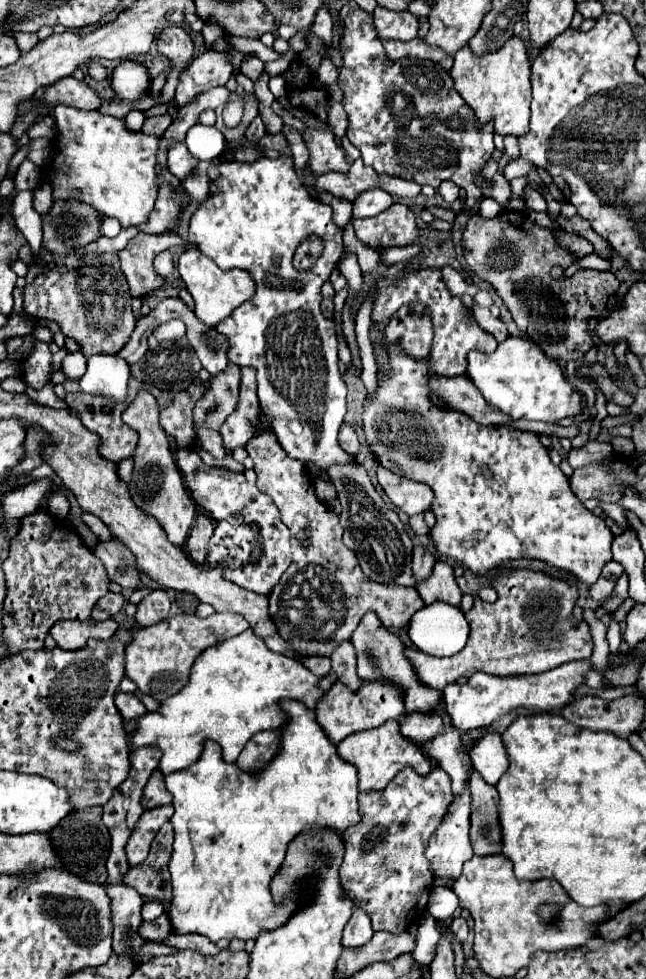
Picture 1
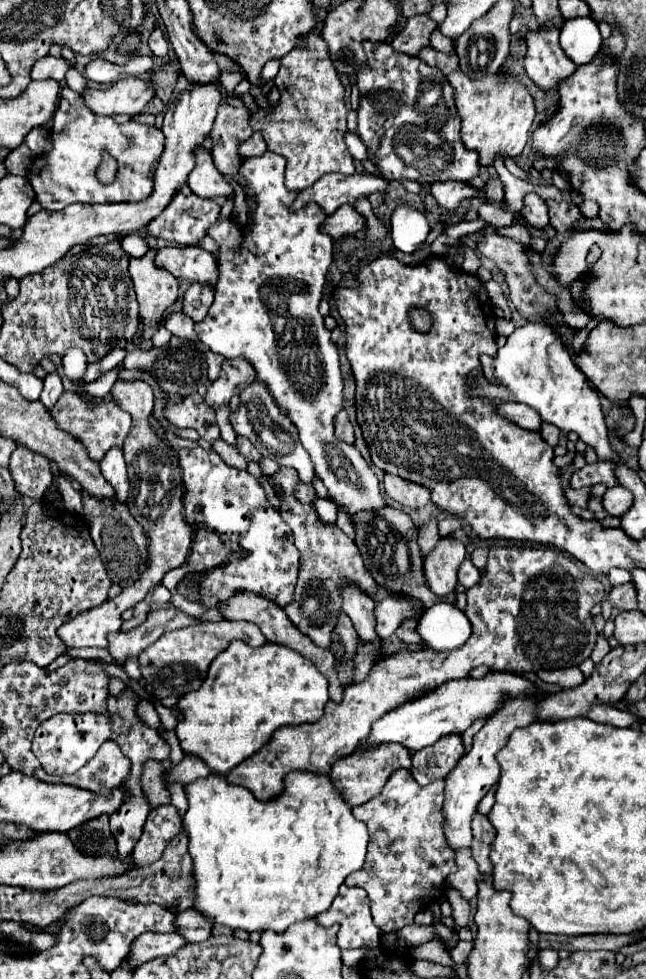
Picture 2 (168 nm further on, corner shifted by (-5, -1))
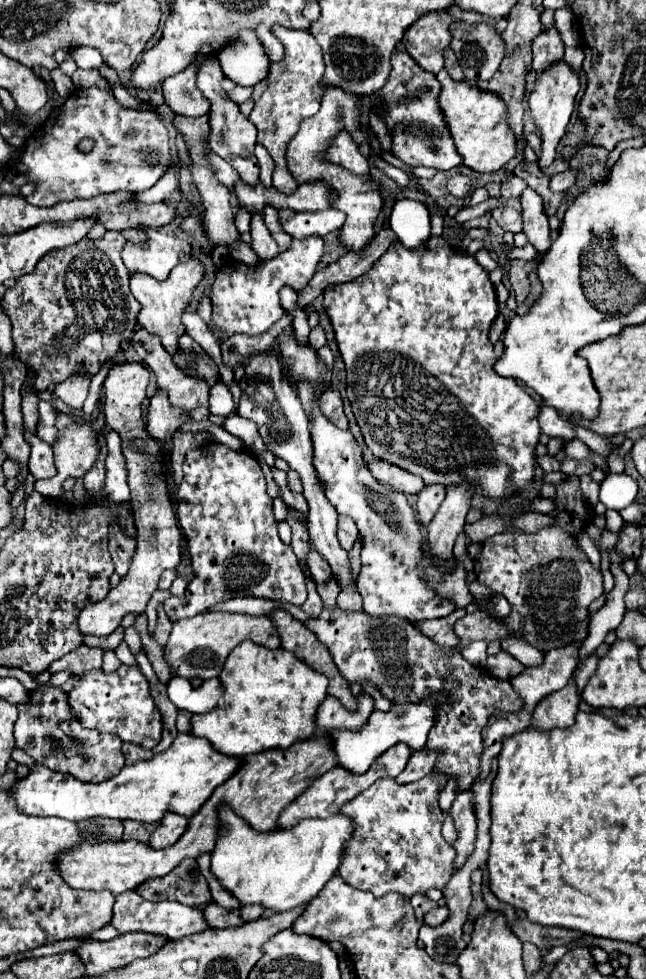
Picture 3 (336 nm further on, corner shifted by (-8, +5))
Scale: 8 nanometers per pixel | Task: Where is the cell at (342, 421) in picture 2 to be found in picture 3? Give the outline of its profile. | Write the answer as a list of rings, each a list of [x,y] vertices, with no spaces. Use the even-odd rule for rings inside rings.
[[[332,386],[328,388],[328,392],[324,392],[324,396],[320,396],[320,410],[324,412],[324,416],[328,420],[332,420],[332,424],[348,430],[348,420],[346,420],[344,408],[342,408],[342,398],[340,398],[338,390],[334,390]]]

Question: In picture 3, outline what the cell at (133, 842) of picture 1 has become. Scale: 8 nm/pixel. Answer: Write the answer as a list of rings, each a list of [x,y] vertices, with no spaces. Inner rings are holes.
[[[168,812],[162,818],[162,822],[156,826],[156,830],[150,838],[150,846],[158,850],[158,848],[168,848],[168,846],[176,844],[176,840],[184,834],[186,826],[188,826],[188,818]]]

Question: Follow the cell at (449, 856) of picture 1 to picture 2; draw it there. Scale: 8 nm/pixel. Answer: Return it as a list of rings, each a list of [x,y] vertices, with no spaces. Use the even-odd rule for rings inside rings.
[[[515,698],[511,702],[505,702],[505,706],[501,706],[501,710],[497,710],[497,714],[493,714],[493,718],[489,718],[485,722],[485,726],[473,736],[471,752],[465,754],[461,758],[461,762],[447,774],[447,778],[445,778],[445,782],[447,782],[445,802],[443,802],[443,816],[445,816],[443,830],[445,830],[445,838],[447,838],[447,844],[449,844],[451,850],[457,852],[461,848],[471,848],[473,814],[477,812],[481,798],[499,780],[499,764],[497,764],[495,756],[505,746],[511,730],[535,722],[535,702],[537,700],[533,700],[533,698],[523,698],[523,700]]]

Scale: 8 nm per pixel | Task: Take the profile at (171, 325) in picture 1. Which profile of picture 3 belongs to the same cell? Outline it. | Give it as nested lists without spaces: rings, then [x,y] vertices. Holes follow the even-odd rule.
[[[136,328],[134,334],[132,334],[132,338],[130,338],[130,342],[132,342],[134,350],[138,352],[138,356],[144,360],[144,364],[156,374],[158,388],[164,390],[164,392],[168,392],[170,402],[174,406],[182,408],[190,416],[190,420],[208,420],[208,414],[210,414],[210,410],[208,410],[208,384],[204,380],[190,378],[190,376],[182,374],[176,368],[176,364],[172,362],[172,356],[162,348],[160,340],[156,336],[148,334],[144,328]]]

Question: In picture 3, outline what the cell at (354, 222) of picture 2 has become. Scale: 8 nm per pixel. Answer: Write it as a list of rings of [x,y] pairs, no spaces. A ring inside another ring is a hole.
[[[328,208],[320,212],[294,212],[280,226],[292,238],[308,238],[308,236],[326,236],[328,232],[338,232],[344,220],[346,220],[344,212]]]

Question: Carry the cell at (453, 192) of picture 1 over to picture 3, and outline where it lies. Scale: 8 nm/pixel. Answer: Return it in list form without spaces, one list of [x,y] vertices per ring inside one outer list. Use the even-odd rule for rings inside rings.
[[[456,174],[448,180],[448,192],[456,198],[466,198],[468,192],[472,188],[472,180],[468,176],[462,176],[462,174]]]

